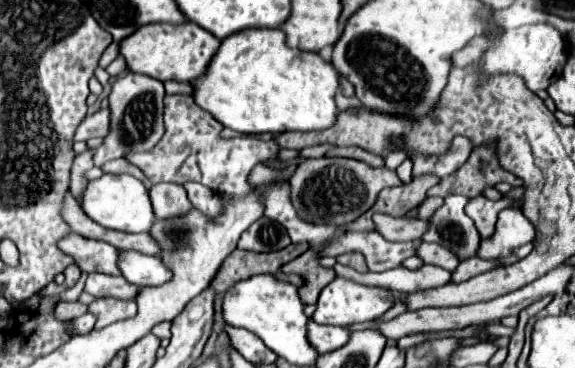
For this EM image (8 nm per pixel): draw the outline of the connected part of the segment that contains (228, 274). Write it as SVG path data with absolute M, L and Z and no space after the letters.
M300 242L300 244L290 244L284 250L270 252L270 254L256 254L256 252L234 250L232 256L228 256L224 260L224 264L218 270L218 274L212 278L210 288L214 290L216 300L220 300L222 294L232 284L236 284L238 280L244 280L244 278L254 276L254 274L272 274L272 272L278 272L280 266L284 266L286 262L290 262L296 256L304 254L308 248L310 248L308 242Z

